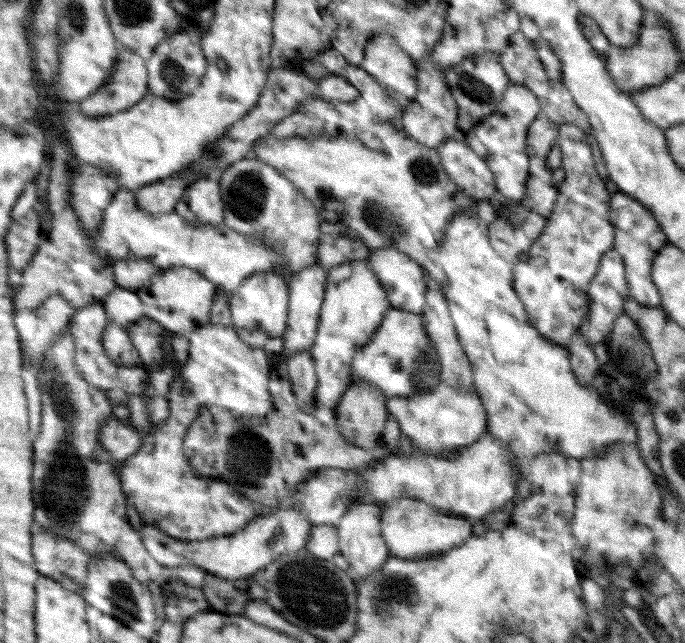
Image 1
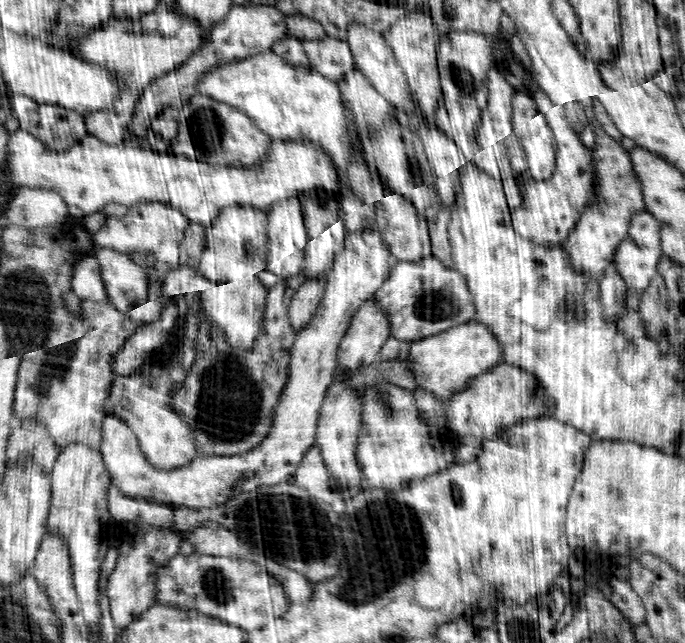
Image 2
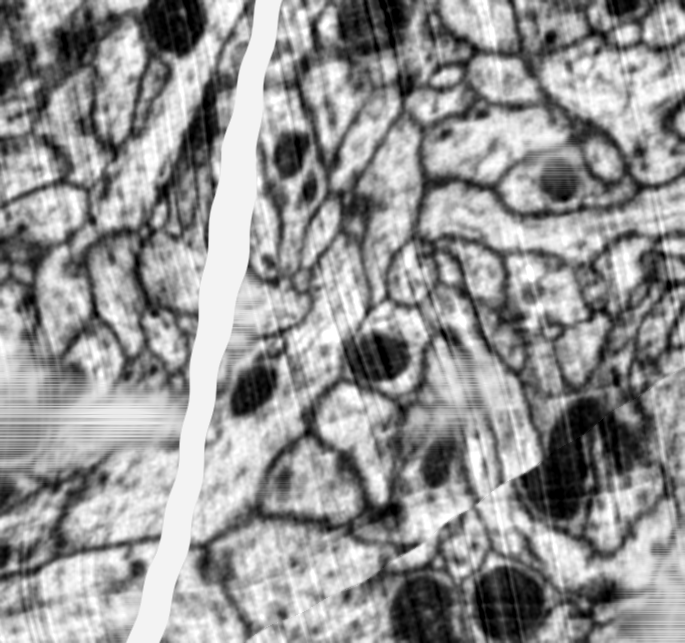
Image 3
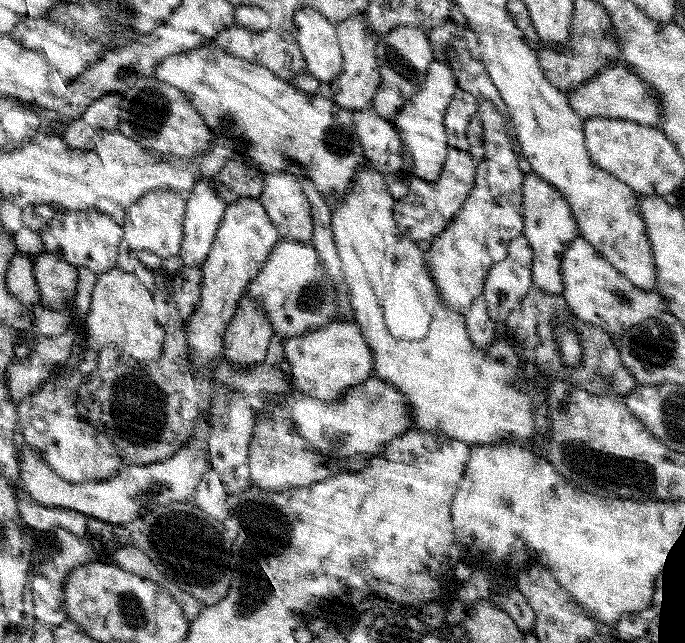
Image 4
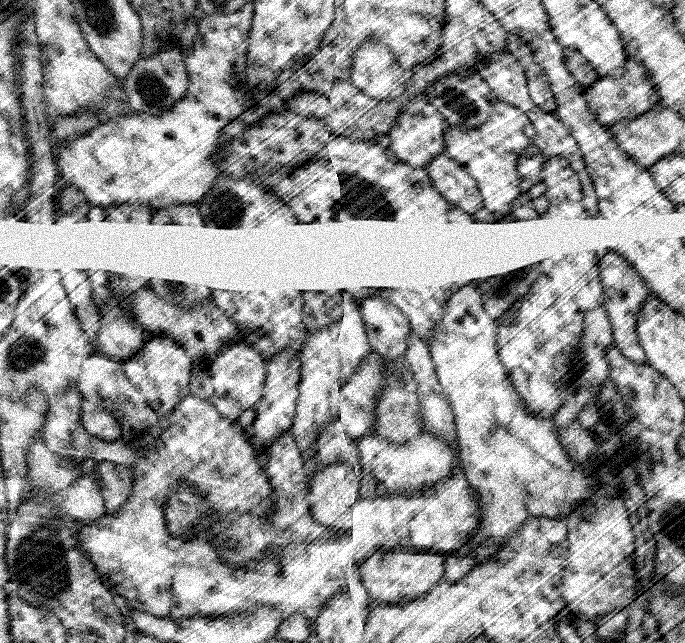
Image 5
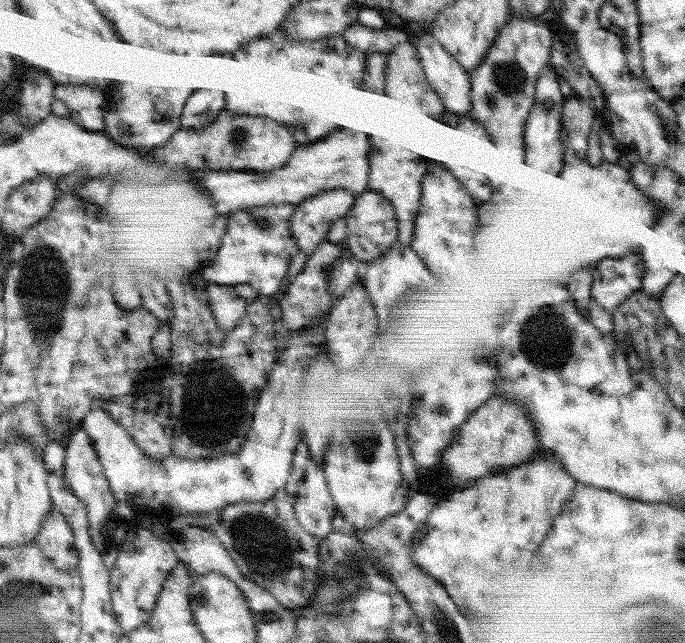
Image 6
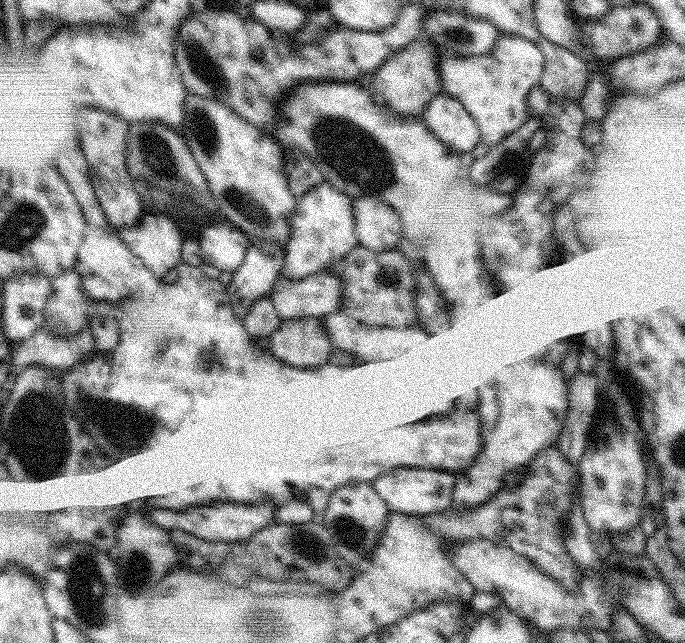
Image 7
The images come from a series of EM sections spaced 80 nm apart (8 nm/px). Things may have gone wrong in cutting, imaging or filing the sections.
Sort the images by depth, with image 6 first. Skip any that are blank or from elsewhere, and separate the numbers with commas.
6, 3, 2, 4, 1, 5, 7

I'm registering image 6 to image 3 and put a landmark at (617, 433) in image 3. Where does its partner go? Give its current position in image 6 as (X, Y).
(147, 364)

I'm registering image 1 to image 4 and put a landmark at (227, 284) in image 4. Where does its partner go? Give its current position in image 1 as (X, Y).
(340, 357)

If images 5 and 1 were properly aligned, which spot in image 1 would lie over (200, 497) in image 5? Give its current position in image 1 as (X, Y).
(220, 422)

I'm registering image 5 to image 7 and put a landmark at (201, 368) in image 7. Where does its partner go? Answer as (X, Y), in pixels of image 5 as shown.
(229, 546)

